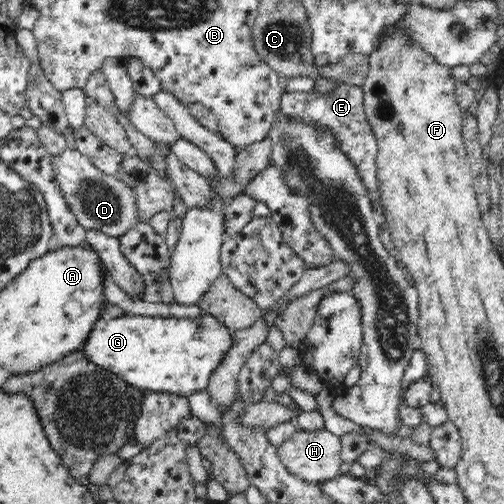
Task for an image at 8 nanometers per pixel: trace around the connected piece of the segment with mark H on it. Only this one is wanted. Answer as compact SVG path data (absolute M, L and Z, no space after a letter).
M298 429L277 448L277 456L286 471L295 478L308 483L320 483L341 474L341 439L327 429Z

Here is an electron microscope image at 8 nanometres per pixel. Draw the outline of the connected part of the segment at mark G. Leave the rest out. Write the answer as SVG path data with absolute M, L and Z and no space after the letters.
M206 311L193 320L133 314L115 318L103 315L85 342L85 353L100 366L121 376L132 387L146 392L154 390L189 397L190 394L207 388L210 377L232 350L234 343L235 329Z

